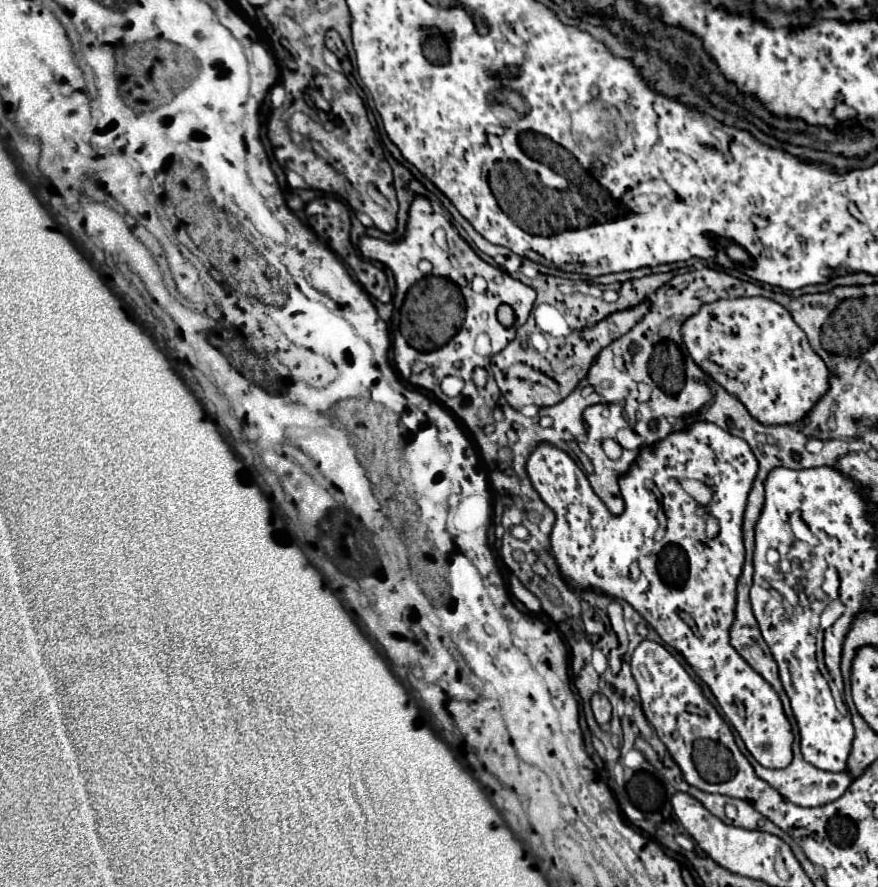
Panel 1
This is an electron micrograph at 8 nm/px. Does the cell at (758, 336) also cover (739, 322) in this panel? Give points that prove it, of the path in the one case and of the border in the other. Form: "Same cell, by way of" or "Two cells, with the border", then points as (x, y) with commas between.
Same cell, by way of (750, 329)

